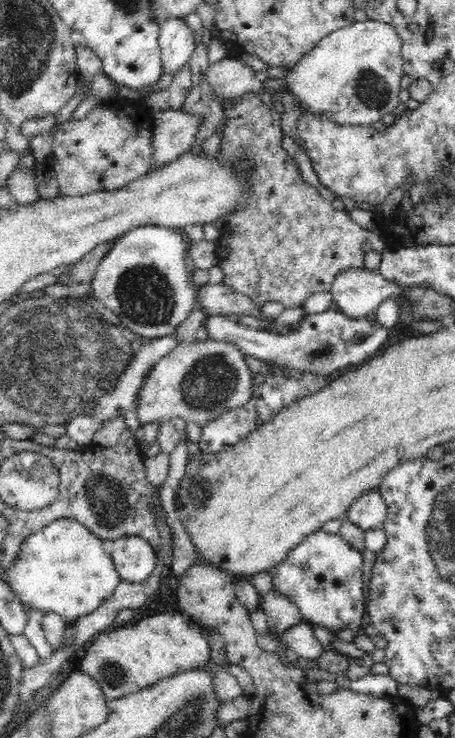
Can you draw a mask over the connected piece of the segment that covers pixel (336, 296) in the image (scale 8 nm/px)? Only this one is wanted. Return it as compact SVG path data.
M365 268L342 270L335 276L331 294L340 312L353 320L366 317L392 296L402 296L402 287L386 280L379 271Z

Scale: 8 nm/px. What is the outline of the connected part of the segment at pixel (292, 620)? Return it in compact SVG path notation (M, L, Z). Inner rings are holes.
M275 590L263 595L261 608L265 612L267 624L278 633L304 621L300 609L287 596Z

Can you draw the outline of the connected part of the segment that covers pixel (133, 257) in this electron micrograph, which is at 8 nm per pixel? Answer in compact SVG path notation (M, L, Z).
M153 225L134 228L126 232L126 235L116 238L112 249L98 266L91 280L93 296L120 318L121 327L128 334L140 335L142 339L174 335L176 328L188 320L197 303L197 288L188 277L190 271L186 268L189 248L189 243L179 229Z

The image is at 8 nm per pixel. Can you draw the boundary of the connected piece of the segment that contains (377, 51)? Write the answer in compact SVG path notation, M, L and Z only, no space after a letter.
M367 18L355 21L350 26L338 28L324 36L316 46L307 52L291 69L281 72L285 76L286 90L292 92L302 111L321 114L337 124L354 124L371 126L382 120L386 114L400 104L400 80L404 76L403 58L401 55L402 39L394 26Z

